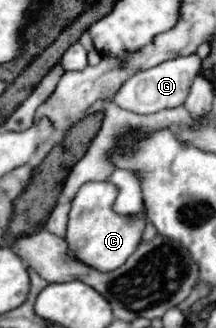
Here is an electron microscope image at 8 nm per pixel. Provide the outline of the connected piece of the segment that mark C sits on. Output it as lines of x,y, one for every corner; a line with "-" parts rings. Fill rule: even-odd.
108,181
82,185
76,197
72,199
72,209
68,215
68,233
66,233
68,255
100,273
110,273
120,265
124,265
124,261
140,245
142,231
146,225
144,215
134,217
132,221
116,215
112,211
114,199
116,199
116,187

